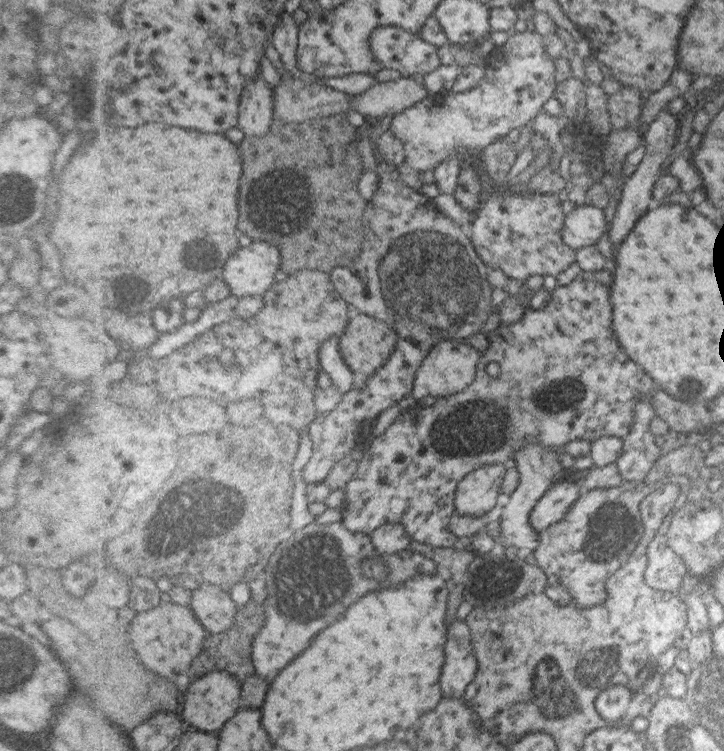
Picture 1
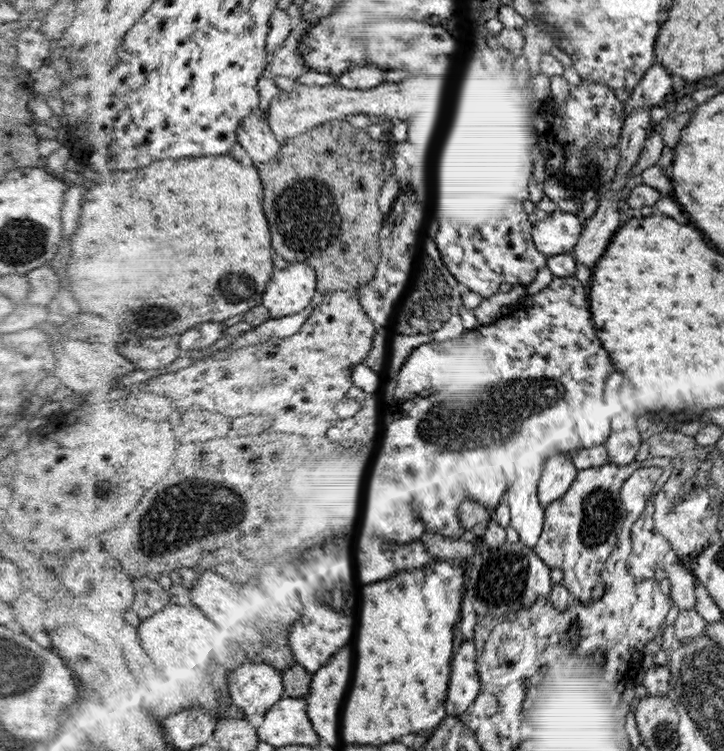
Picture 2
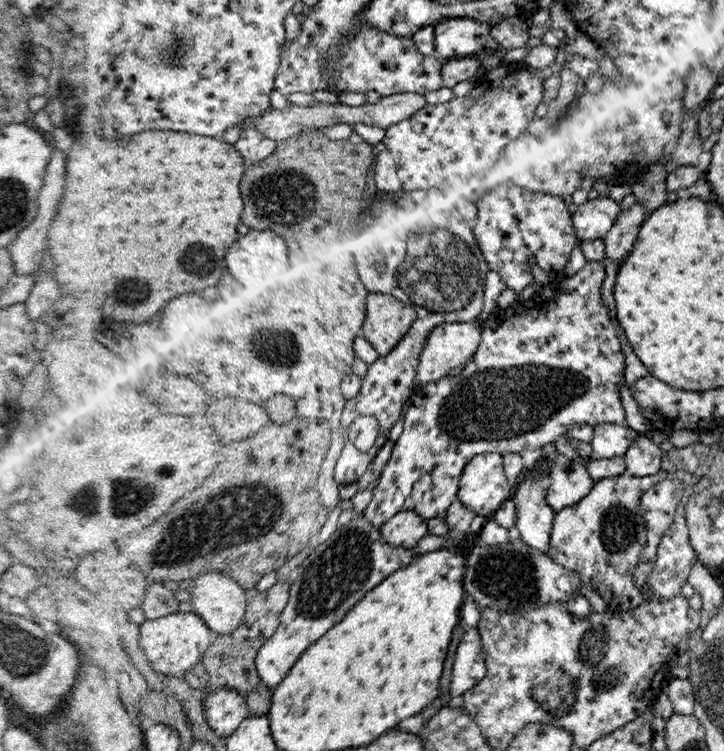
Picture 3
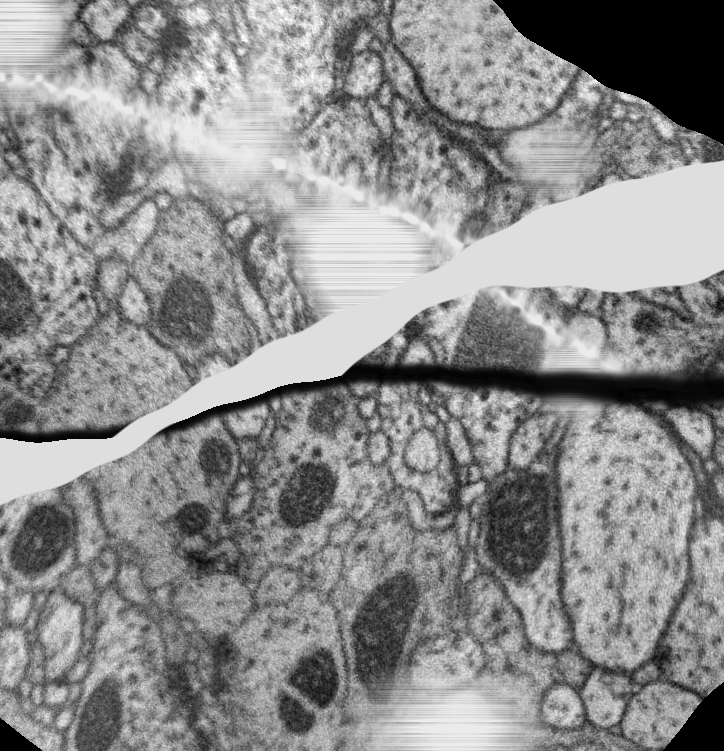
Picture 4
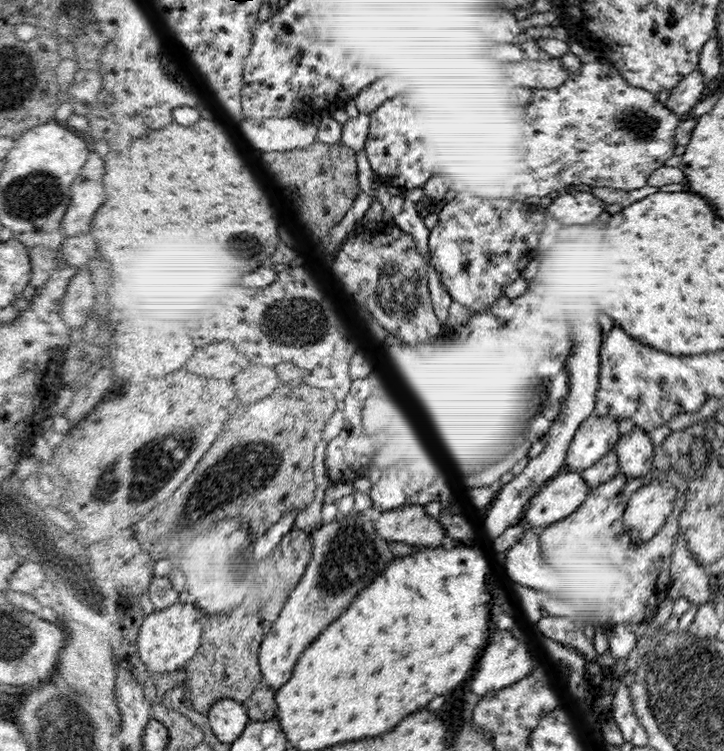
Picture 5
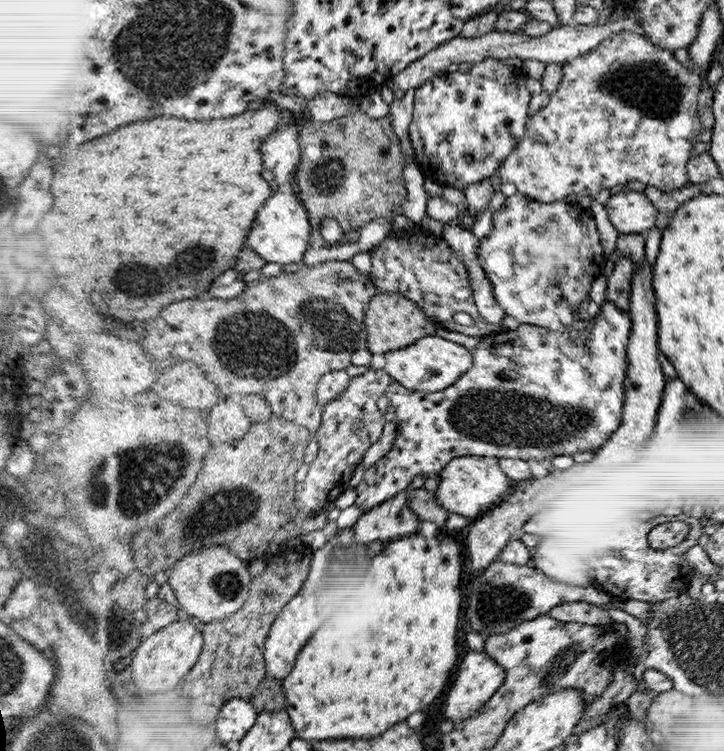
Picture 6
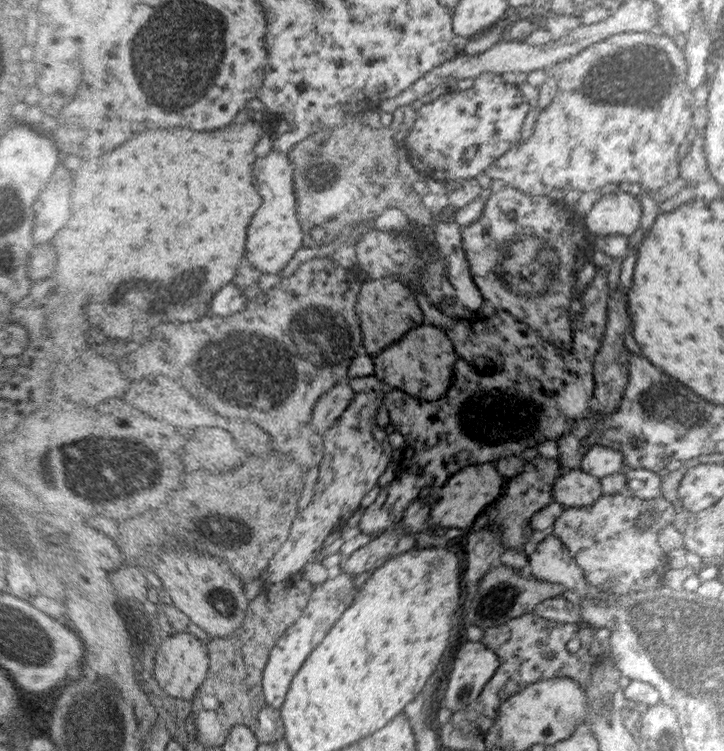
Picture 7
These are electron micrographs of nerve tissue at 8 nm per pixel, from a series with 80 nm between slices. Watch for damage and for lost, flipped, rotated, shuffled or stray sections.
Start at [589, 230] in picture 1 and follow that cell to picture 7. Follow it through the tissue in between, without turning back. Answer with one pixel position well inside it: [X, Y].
[615, 213]

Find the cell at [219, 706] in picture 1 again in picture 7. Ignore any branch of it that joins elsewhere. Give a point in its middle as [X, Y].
[240, 749]

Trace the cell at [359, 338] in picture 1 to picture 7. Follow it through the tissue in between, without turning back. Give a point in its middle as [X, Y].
[387, 309]

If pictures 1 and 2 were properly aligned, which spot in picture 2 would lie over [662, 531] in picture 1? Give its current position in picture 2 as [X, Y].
[644, 515]

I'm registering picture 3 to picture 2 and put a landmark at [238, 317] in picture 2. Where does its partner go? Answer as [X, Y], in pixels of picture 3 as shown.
[204, 290]

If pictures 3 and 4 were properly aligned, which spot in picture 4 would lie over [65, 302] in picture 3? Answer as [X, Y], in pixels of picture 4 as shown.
[147, 564]

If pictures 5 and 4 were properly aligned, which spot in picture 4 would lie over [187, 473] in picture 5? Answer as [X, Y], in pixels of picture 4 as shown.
[346, 657]

